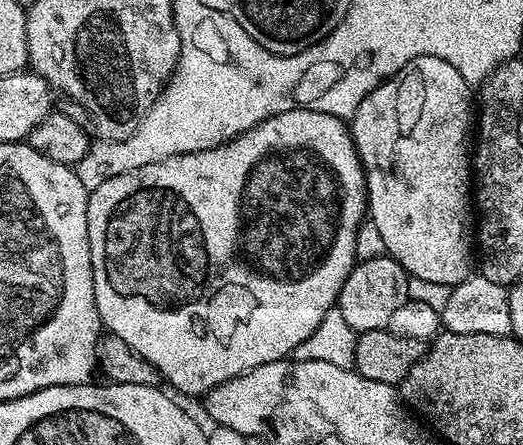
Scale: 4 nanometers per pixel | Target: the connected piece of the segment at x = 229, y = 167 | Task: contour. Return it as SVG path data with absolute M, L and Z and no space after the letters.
M296 106L292 110L281 112L264 122L260 122L255 128L248 129L247 132L241 132L236 139L230 140L226 144L221 144L208 150L164 158L160 162L152 162L148 166L140 166L140 170L128 170L128 174L116 174L112 178L108 178L108 182L104 182L104 186L100 186L95 192L89 193L88 210L86 213L88 214L88 242L90 243L90 253L92 254L94 297L96 298L96 310L98 311L98 317L102 320L103 329L109 335L128 342L128 346L132 346L132 350L136 350L136 354L140 354L140 358L147 360L158 371L158 375L163 381L167 380L171 384L169 387L175 393L183 392L186 396L198 396L198 398L202 398L205 397L211 388L220 386L224 382L228 382L232 378L236 378L256 366L264 366L268 362L287 359L287 357L294 353L296 346L300 346L300 342L307 340L312 334L312 330L316 330L316 326L320 326L320 322L324 320L324 314L328 314L328 310L337 305L340 290L356 263L356 234L358 233L358 227L364 223L368 216L366 171L362 169L362 163L354 145L354 136L343 117Z

